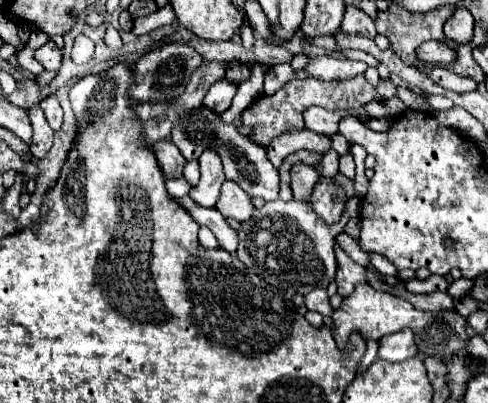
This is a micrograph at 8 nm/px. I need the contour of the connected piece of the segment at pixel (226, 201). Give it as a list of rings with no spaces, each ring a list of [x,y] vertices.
[[[225,181],[221,187],[220,197],[217,201],[216,208],[225,215],[225,217],[233,217],[237,221],[249,219],[253,205],[251,205],[251,197],[245,195],[245,191],[241,191],[241,187],[233,181]]]

